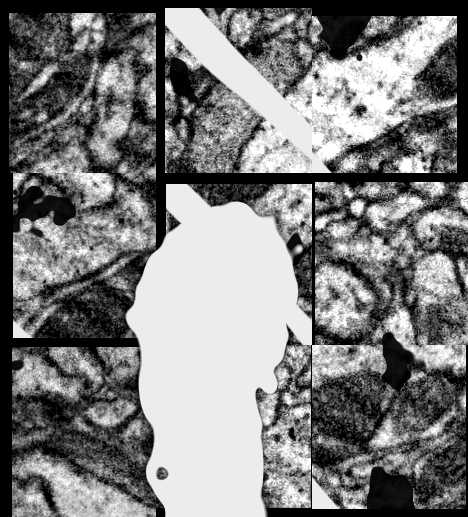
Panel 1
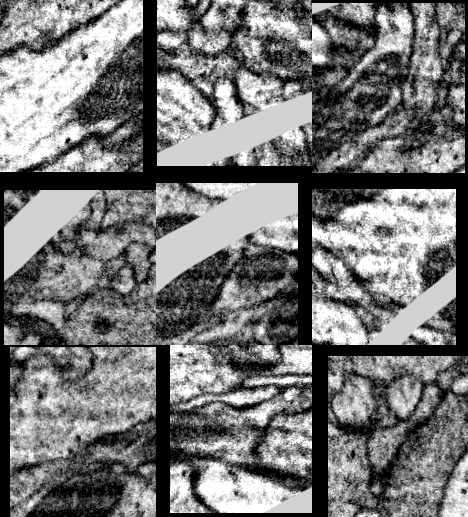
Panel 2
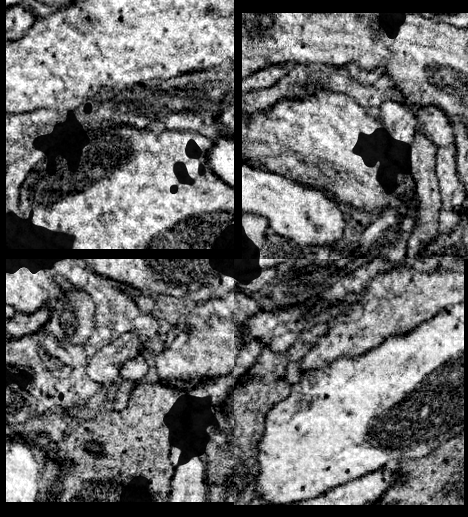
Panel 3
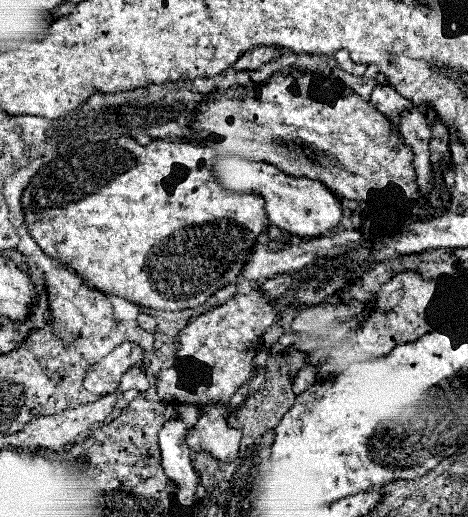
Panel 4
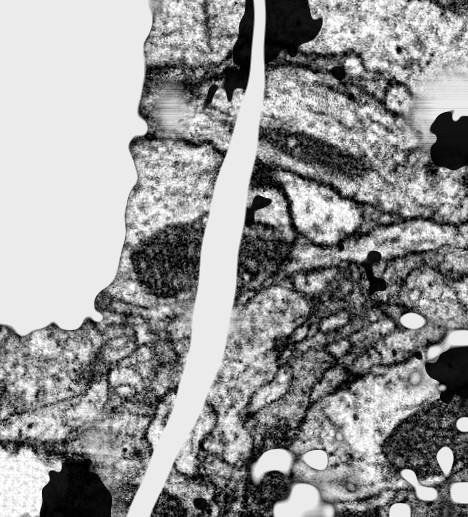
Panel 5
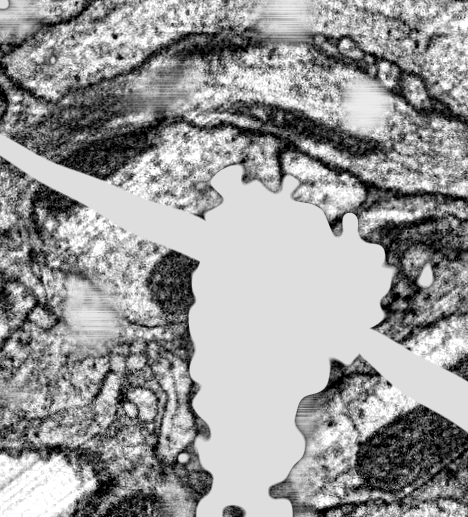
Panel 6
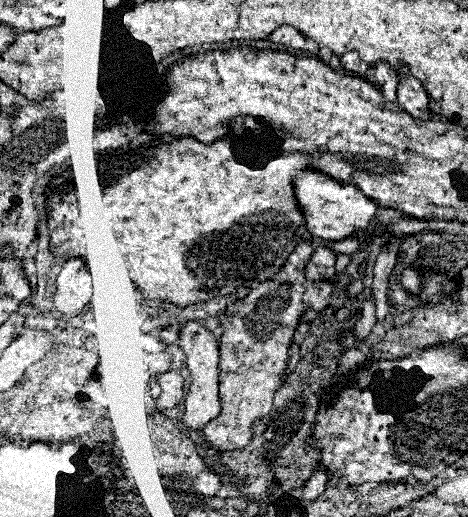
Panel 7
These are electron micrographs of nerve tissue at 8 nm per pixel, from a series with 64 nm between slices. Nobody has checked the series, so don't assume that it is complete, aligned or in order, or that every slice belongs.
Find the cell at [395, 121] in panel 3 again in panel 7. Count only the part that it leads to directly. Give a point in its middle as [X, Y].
[385, 75]

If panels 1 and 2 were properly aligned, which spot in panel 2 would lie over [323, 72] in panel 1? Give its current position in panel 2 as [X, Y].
[13, 79]

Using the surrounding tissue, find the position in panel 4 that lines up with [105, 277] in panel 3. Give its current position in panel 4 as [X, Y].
[99, 293]

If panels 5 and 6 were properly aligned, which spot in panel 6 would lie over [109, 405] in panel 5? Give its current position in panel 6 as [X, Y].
[114, 421]

